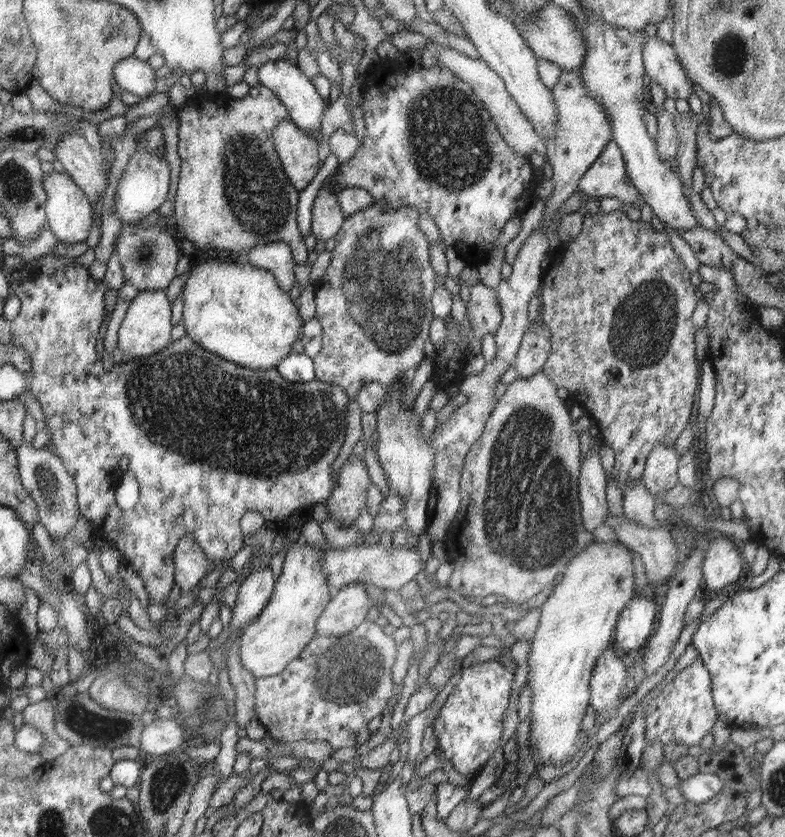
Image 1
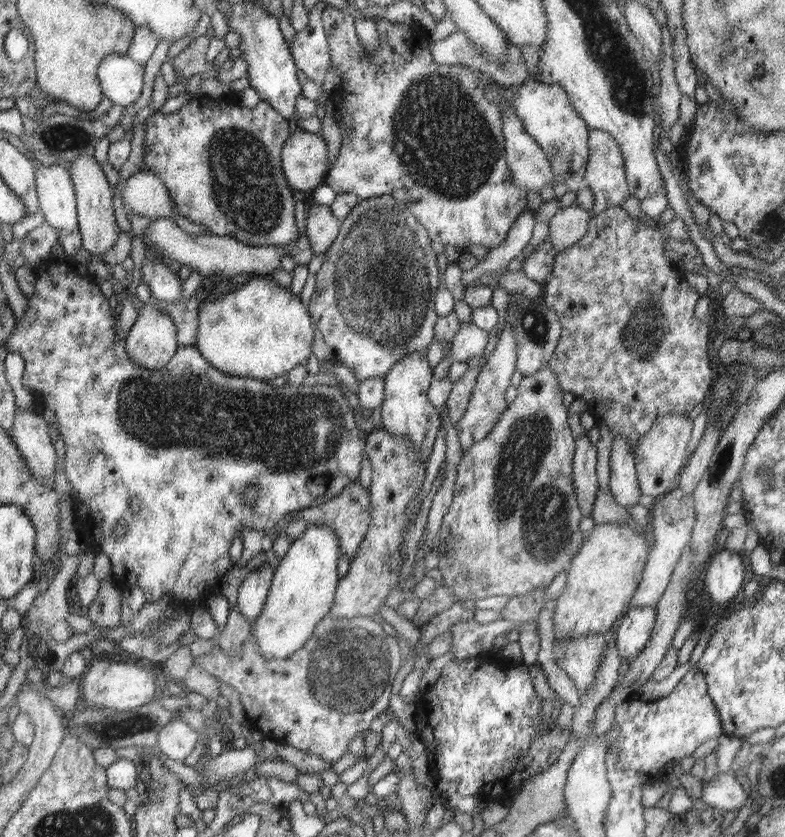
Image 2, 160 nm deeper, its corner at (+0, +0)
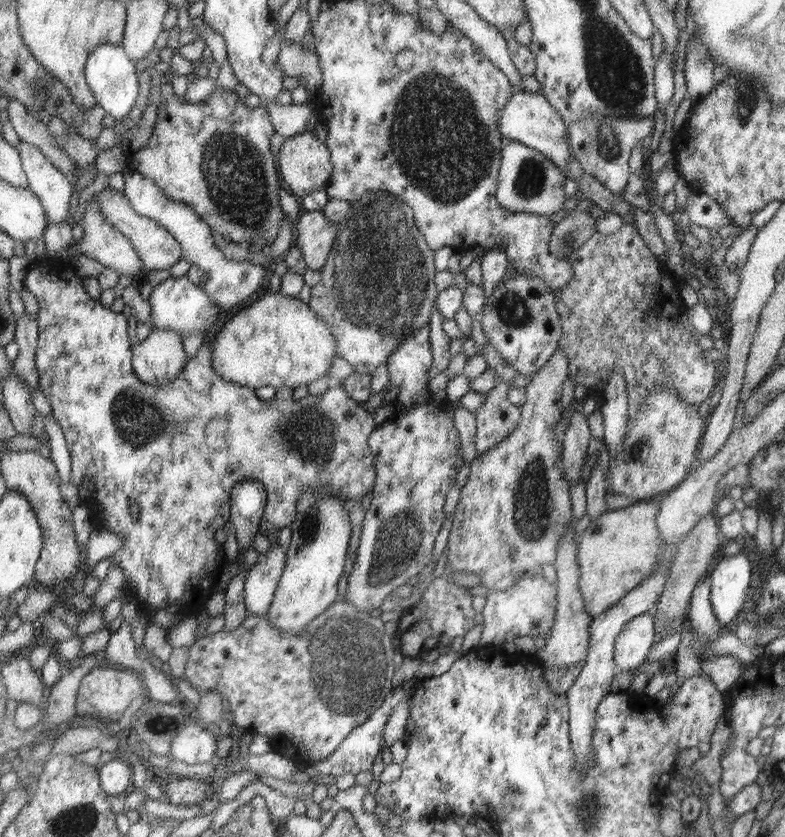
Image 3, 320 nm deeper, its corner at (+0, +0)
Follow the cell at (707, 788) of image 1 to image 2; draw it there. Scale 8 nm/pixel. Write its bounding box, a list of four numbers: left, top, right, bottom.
[700,772,750,812]

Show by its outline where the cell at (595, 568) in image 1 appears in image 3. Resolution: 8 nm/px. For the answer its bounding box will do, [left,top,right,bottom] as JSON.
[576,496,664,618]

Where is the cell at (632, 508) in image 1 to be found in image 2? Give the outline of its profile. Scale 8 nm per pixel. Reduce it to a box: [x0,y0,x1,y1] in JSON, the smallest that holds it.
[609,437,641,504]

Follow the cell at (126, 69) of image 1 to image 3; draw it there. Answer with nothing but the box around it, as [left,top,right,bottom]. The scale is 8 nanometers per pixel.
[85,44,138,123]

